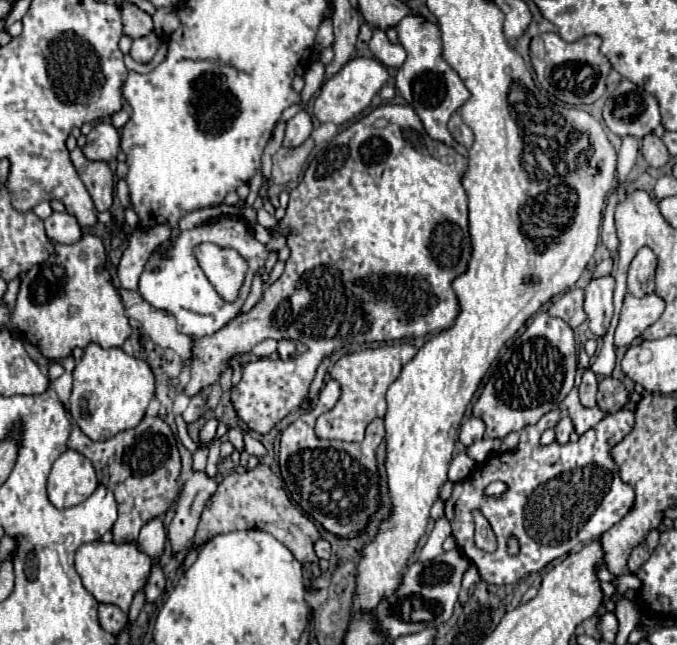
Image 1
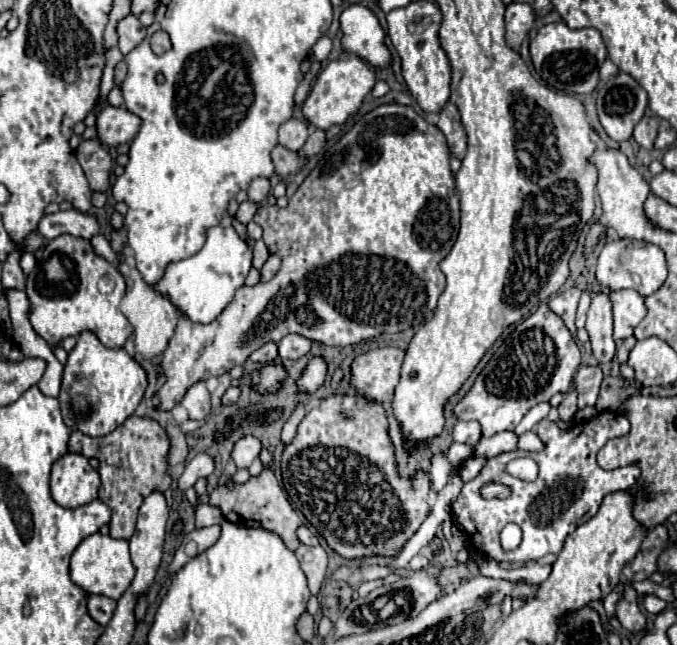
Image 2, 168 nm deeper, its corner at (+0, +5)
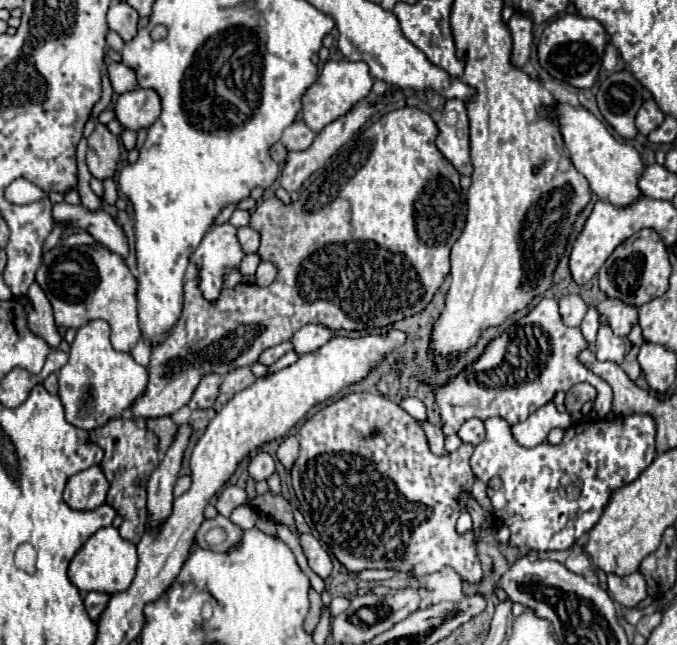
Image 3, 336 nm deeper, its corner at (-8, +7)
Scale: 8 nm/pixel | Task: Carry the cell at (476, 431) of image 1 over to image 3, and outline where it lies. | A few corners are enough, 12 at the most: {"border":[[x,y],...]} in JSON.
{"border":[[478,418],[466,420],[458,430],[462,442],[478,446],[486,428]]}

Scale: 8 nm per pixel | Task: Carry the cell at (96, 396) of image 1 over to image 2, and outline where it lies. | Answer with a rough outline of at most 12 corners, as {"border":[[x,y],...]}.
{"border":[[86,330],[64,364],[64,422],[106,436],[132,416],[146,372]]}

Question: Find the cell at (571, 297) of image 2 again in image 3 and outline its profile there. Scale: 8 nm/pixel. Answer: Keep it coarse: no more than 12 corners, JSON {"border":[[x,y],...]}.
{"border":[[580,294],[560,298],[560,316],[580,326],[588,306]]}

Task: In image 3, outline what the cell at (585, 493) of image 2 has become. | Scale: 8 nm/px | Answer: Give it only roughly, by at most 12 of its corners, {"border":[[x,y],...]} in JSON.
{"border":[[646,414],[520,446],[490,418],[470,466],[510,546],[568,550],[654,460]]}

